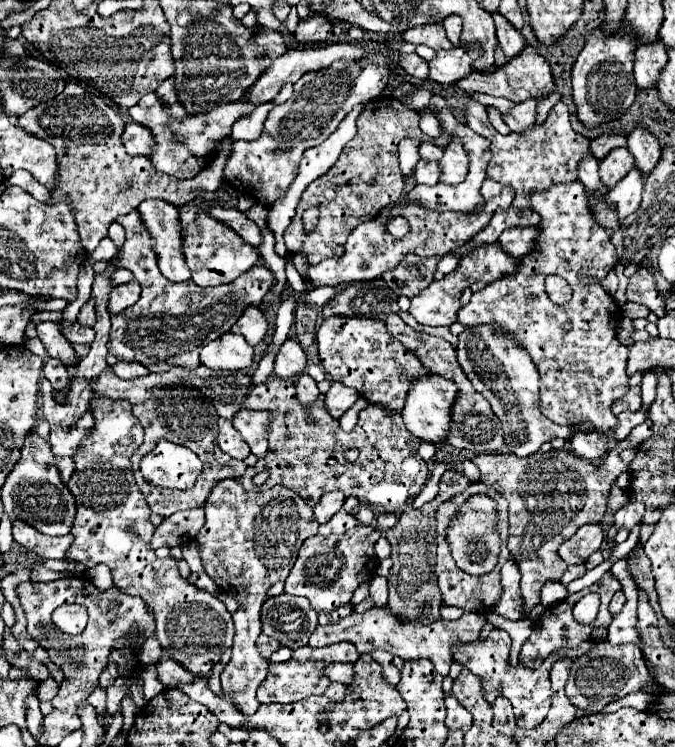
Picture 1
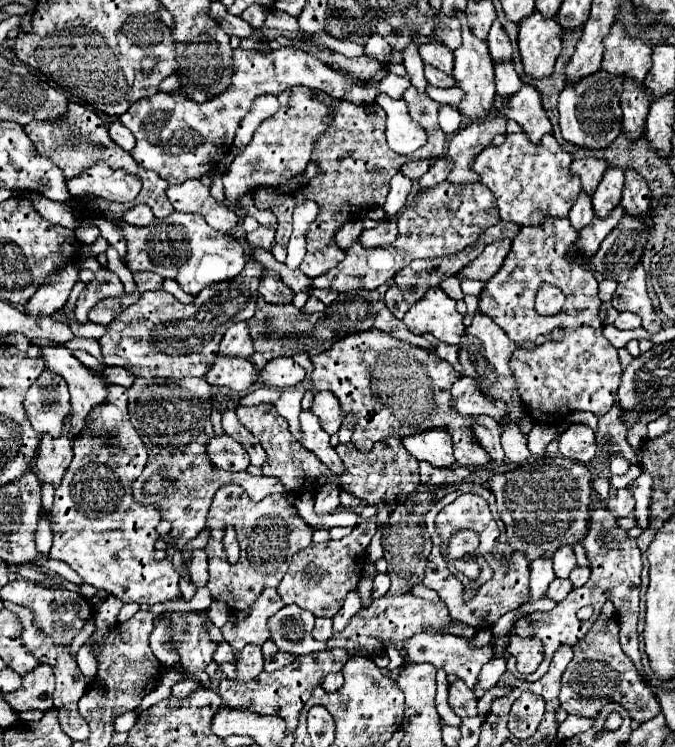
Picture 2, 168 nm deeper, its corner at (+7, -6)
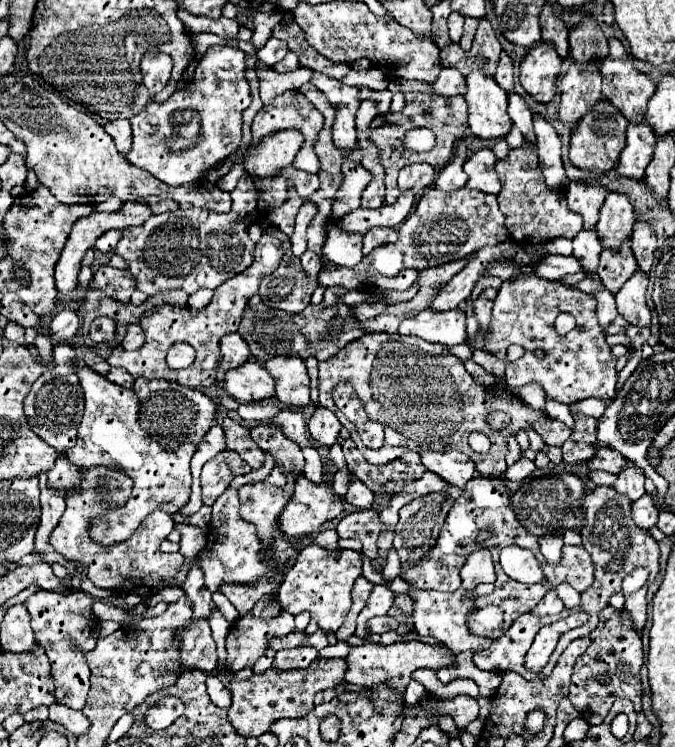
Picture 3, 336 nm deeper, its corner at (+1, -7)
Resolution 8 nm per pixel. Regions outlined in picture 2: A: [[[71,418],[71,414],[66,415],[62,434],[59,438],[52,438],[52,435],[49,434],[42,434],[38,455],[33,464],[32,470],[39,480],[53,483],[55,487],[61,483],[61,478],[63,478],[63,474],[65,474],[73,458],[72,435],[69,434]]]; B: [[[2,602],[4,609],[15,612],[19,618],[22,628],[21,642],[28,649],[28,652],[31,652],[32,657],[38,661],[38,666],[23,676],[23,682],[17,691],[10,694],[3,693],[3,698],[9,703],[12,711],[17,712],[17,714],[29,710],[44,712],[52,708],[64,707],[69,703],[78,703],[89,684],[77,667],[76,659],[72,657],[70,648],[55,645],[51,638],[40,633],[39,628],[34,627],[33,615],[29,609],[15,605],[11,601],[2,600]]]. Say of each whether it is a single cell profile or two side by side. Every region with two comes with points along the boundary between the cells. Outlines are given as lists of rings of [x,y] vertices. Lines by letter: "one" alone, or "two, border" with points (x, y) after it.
A: one
B: two, border (38, 664), (45, 663), (51, 667), (55, 682), (51, 695), (54, 707)

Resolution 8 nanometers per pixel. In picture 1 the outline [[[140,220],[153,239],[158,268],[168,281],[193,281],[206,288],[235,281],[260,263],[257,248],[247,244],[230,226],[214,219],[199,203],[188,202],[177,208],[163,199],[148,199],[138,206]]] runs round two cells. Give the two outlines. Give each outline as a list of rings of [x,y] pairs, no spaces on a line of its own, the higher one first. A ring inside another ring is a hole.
[[[148,199],[138,206],[140,220],[153,239],[158,268],[168,281],[191,281],[191,271],[183,258],[178,208],[163,199]]]
[[[196,201],[178,208],[178,218],[181,223],[183,258],[187,269],[191,271],[191,280],[199,287],[230,283],[260,263],[257,248],[242,240],[230,226],[211,217],[206,208]]]

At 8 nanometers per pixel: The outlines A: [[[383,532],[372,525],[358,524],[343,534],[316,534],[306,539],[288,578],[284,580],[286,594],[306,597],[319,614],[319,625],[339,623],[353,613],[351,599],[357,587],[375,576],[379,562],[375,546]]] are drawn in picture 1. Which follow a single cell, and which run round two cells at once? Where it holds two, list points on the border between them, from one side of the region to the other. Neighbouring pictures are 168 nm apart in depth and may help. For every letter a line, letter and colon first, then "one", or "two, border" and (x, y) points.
A: two, border (350, 604), (344, 604), (334, 610), (319, 614)

